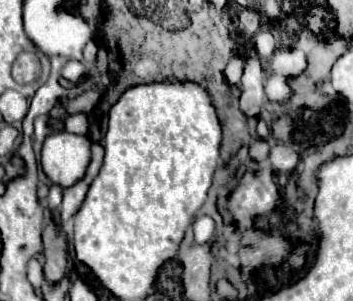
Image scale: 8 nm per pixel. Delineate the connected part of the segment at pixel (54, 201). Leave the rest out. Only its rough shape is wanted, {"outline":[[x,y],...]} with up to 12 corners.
{"outline":[[51,186],[47,196],[47,210],[51,218],[57,218],[61,206],[59,186]]}

